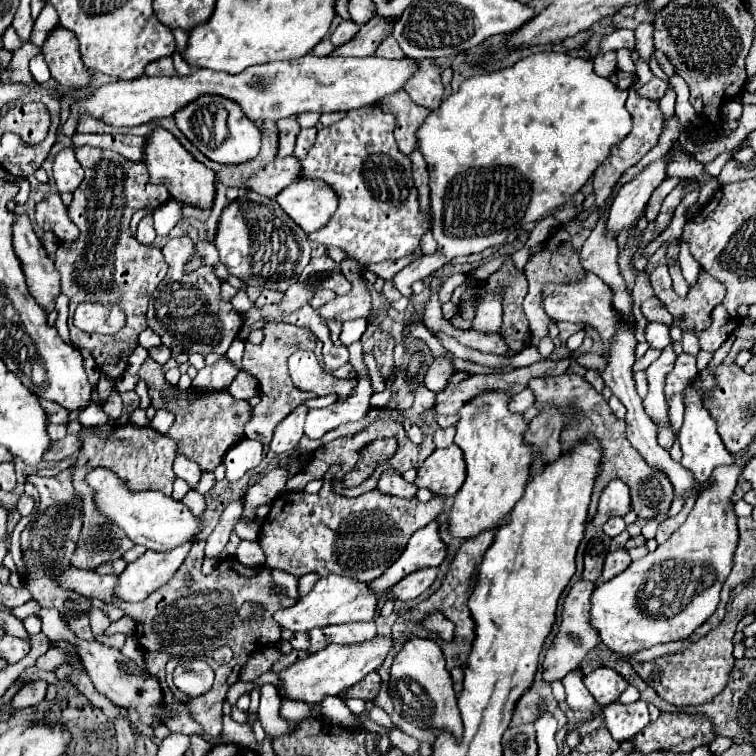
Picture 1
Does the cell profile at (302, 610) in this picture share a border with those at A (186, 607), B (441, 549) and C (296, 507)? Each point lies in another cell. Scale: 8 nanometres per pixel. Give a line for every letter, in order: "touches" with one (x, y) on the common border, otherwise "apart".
A: touches (280, 609)
B: touches (373, 588)
C: touches (346, 576)

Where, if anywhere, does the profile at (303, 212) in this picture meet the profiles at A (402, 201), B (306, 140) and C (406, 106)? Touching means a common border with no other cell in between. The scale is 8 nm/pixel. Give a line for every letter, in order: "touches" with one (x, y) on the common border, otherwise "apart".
A: touches (337, 195)
B: apart
C: apart

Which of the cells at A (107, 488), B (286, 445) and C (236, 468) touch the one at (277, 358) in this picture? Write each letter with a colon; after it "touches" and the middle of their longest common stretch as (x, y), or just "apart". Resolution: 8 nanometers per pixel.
A: apart
B: touches (282, 421)
C: touches (254, 439)

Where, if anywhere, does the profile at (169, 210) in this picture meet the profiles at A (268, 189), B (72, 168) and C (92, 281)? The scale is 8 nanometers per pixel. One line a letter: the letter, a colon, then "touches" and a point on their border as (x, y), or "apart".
A: apart
B: apart
C: touches (162, 203)

